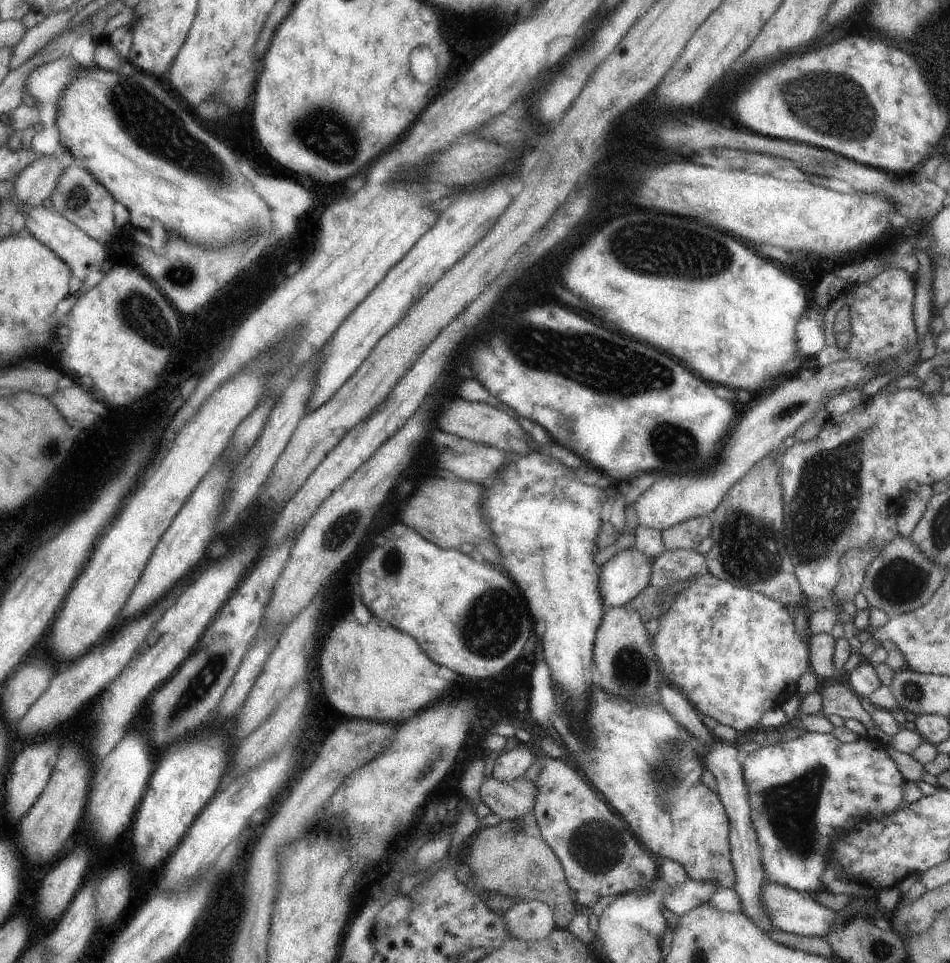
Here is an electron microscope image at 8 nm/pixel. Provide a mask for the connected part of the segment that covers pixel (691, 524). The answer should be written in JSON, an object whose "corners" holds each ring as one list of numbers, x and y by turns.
{"corners":[[709,514,671,525,660,530,663,546,665,549,694,549,709,536,711,525]]}

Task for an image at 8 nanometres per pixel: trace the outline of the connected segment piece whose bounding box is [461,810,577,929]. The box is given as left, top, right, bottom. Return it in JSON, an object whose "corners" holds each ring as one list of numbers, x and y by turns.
{"corners":[[532,810,517,818,500,821,499,824,481,826,478,831,473,836,471,845,465,846,461,860,473,874,470,888,501,892,511,896,513,902,533,899,544,902,550,906,557,928,565,929,577,906,571,900,571,892,559,859,539,834]]}

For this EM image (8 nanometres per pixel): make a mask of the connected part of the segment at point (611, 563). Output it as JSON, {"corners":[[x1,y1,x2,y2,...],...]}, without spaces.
{"corners":[[634,547,616,552,600,566,598,589,604,610,626,605,649,585,651,560]]}

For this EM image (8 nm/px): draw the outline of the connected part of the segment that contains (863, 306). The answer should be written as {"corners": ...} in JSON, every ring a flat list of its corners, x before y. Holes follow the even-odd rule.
{"corners":[[889,267,879,272,868,282,847,288,845,294,836,296,829,302,823,318,823,334,825,344,814,357,819,368,843,360,853,359,862,363,883,363,893,359,905,349,916,344,915,325,913,325,913,287,915,276,904,269],[840,308,847,308,849,314,849,342,843,350,839,350,833,336,833,320]]}

